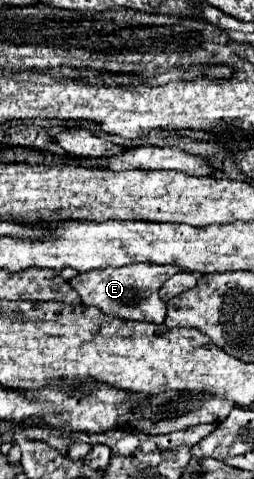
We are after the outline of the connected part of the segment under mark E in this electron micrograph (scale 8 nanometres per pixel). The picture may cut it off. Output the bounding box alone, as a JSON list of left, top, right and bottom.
[70,264,190,324]

